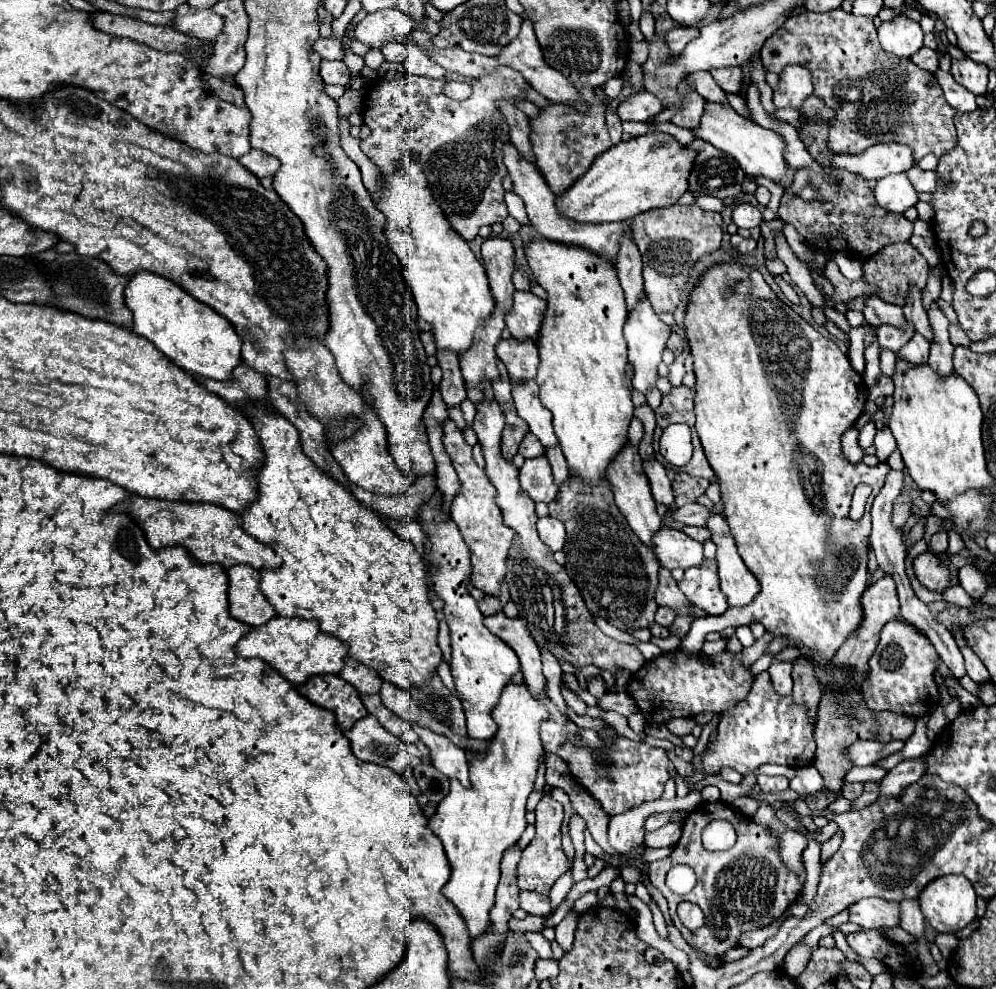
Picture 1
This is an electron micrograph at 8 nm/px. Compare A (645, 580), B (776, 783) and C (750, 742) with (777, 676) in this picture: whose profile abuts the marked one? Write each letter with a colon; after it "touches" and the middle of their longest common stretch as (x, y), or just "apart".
A: apart
B: apart
C: touches (773, 686)

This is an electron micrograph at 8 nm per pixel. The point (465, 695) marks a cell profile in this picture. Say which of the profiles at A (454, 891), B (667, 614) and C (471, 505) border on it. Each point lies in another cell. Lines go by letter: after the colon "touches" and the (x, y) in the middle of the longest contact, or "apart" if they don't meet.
A: touches (492, 709)
B: apart
C: touches (465, 542)

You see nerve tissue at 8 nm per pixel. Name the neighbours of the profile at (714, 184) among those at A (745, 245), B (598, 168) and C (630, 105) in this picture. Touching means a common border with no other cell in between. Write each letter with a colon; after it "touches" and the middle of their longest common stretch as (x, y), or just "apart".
A: apart
B: touches (693, 164)
C: apart

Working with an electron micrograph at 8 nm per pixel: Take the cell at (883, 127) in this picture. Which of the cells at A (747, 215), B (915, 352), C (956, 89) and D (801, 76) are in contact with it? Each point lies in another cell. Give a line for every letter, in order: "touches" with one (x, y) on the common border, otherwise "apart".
A: apart
B: apart
C: touches (943, 93)
D: touches (802, 65)

